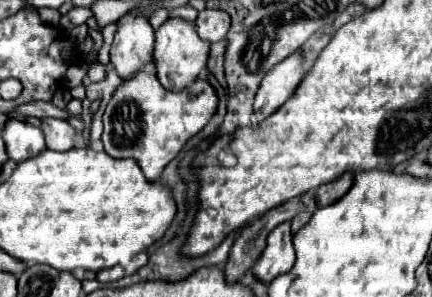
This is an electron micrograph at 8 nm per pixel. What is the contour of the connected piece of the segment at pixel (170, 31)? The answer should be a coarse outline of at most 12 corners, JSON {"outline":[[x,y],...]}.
{"outline":[[170,18],[156,30],[156,76],[182,90],[206,68],[210,42]]}

